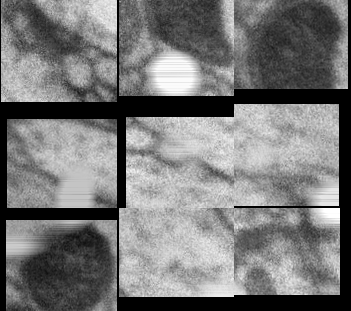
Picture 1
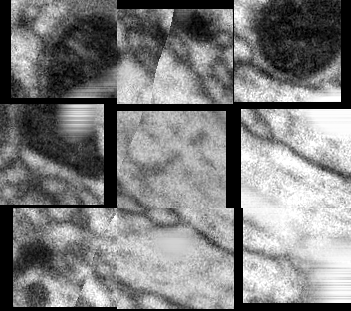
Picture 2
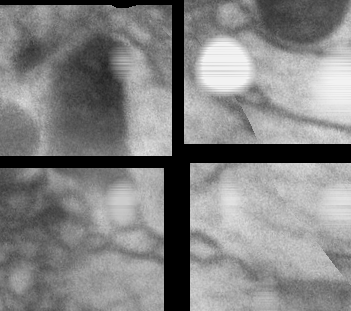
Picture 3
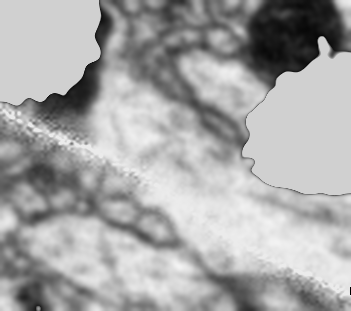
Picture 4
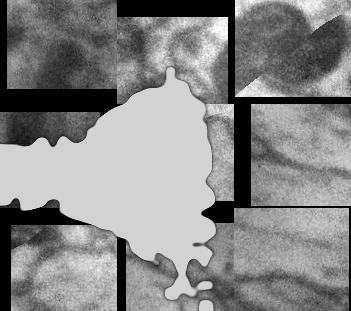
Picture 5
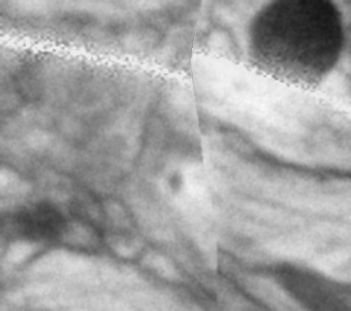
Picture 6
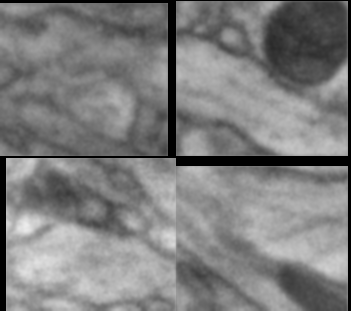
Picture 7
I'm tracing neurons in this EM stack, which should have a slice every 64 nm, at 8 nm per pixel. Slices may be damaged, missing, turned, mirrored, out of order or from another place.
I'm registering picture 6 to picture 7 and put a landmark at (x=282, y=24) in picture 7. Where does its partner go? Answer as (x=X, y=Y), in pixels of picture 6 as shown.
(x=271, y=26)

